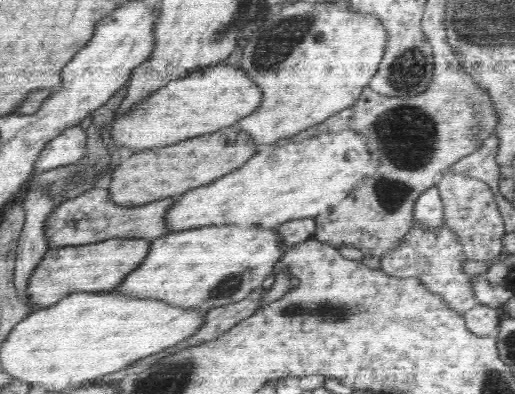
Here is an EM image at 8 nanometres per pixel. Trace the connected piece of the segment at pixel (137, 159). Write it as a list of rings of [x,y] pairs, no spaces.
[[[238,123],[204,136],[192,137],[170,147],[126,154],[113,169],[106,189],[116,205],[136,207],[209,185],[215,179],[242,167],[258,151],[252,137],[240,132]]]

